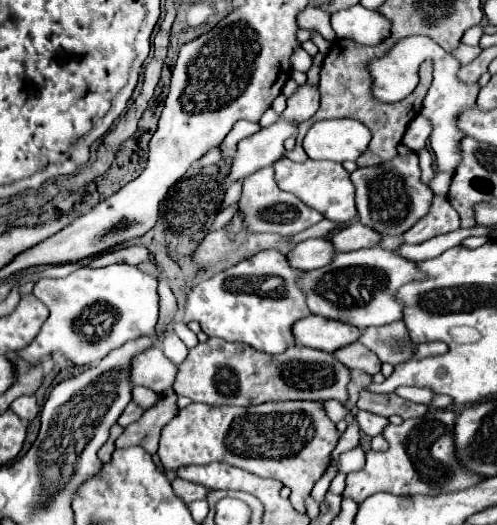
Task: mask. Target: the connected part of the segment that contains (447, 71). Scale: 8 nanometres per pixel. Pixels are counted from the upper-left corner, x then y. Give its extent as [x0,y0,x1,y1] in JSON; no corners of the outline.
[421,47,479,171]

